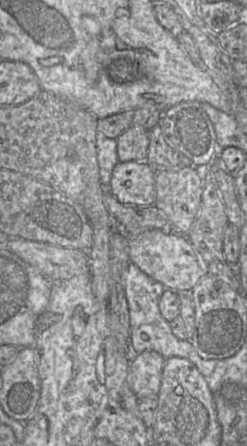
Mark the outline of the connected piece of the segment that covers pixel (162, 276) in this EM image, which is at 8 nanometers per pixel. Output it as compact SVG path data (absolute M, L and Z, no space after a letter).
M148 229L129 234L129 257L132 264L153 280L177 292L192 290L209 273L208 264L187 238L166 230Z

